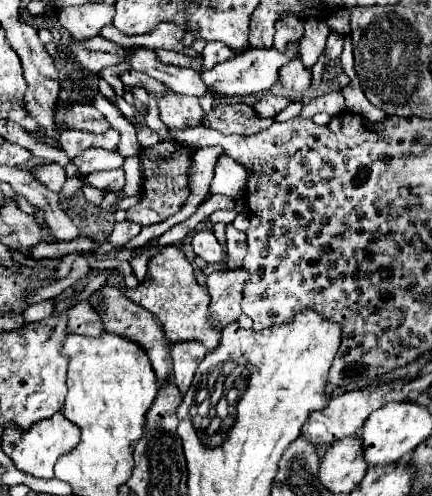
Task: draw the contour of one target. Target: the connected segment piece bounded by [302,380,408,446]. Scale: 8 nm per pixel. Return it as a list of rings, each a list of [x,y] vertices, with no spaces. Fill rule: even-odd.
[[[396,380],[396,382],[388,382],[388,384],[380,384],[380,386],[368,386],[364,390],[352,390],[352,392],[346,392],[342,396],[336,396],[328,402],[326,408],[322,408],[322,412],[314,412],[310,416],[310,420],[306,420],[306,424],[302,426],[302,436],[304,436],[304,440],[308,440],[314,446],[332,444],[336,440],[348,438],[348,436],[358,436],[362,430],[362,424],[366,422],[366,418],[374,410],[382,408],[390,400],[404,400],[406,392],[408,392],[408,384],[402,380]]]

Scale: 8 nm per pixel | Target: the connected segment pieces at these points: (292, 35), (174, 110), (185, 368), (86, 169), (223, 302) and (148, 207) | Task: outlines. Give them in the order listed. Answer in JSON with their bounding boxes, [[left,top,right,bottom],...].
[[274,16,302,52],[158,92,204,128],[172,340,206,394],[72,148,124,176],[206,268,246,328],[126,142,194,226]]

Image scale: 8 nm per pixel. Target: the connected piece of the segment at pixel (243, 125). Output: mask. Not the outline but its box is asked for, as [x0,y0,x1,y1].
[202,102,274,136]

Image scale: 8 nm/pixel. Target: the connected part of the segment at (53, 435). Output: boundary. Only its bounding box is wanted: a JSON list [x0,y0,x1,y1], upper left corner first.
[2,412,80,478]

